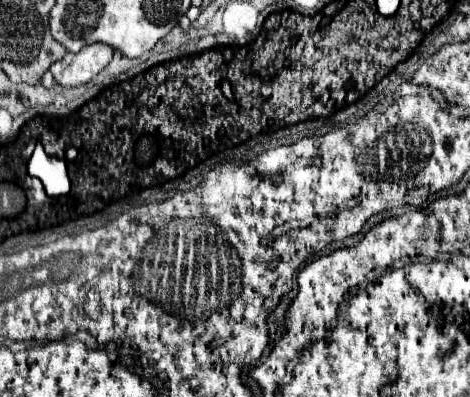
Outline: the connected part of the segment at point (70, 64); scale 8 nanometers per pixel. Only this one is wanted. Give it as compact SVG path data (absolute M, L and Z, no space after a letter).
M89 44L77 54L67 52L63 60L51 66L55 82L61 86L81 86L97 76L113 58L113 48L107 44Z

